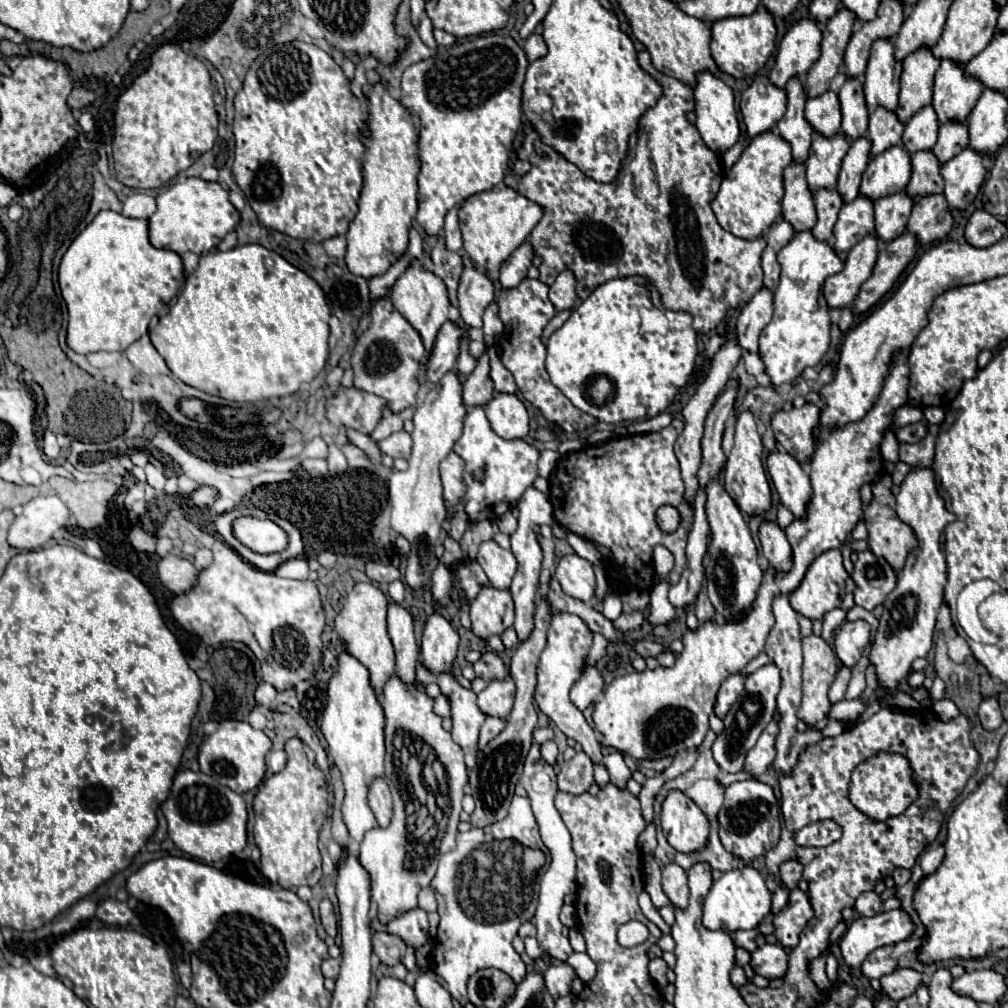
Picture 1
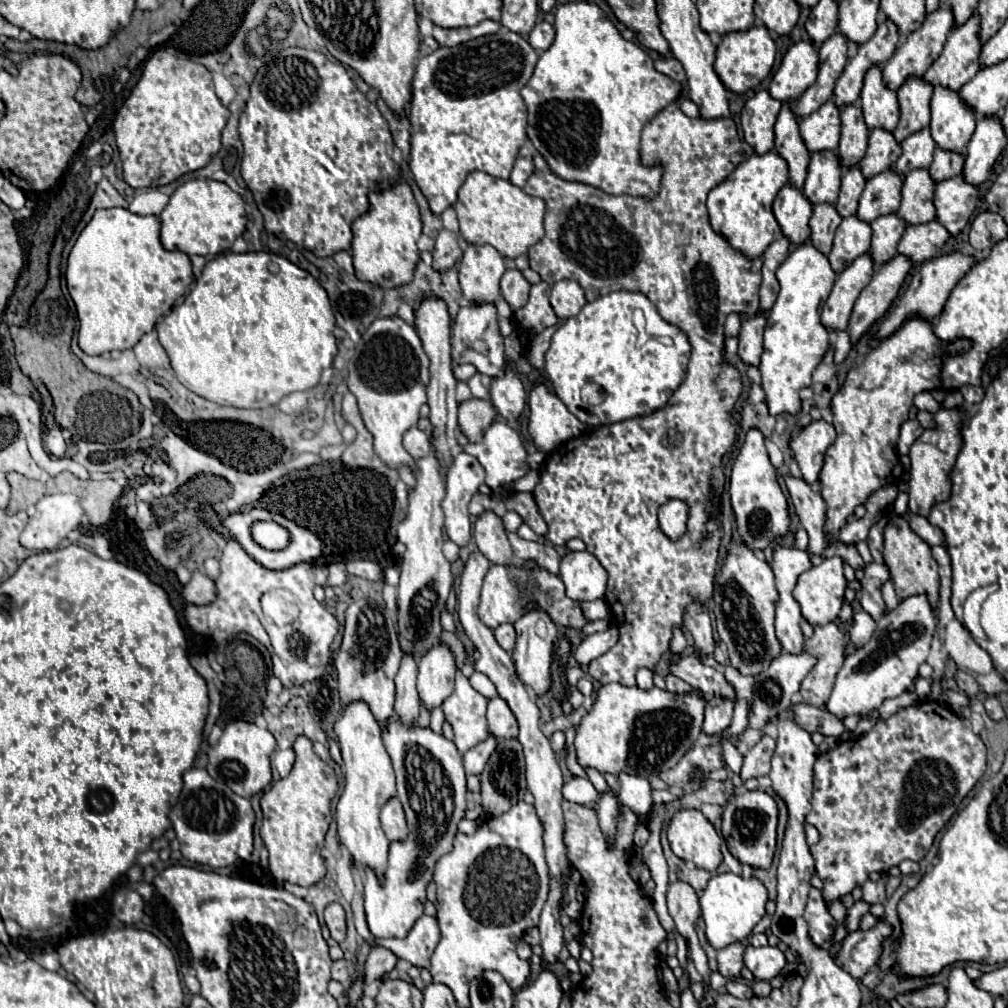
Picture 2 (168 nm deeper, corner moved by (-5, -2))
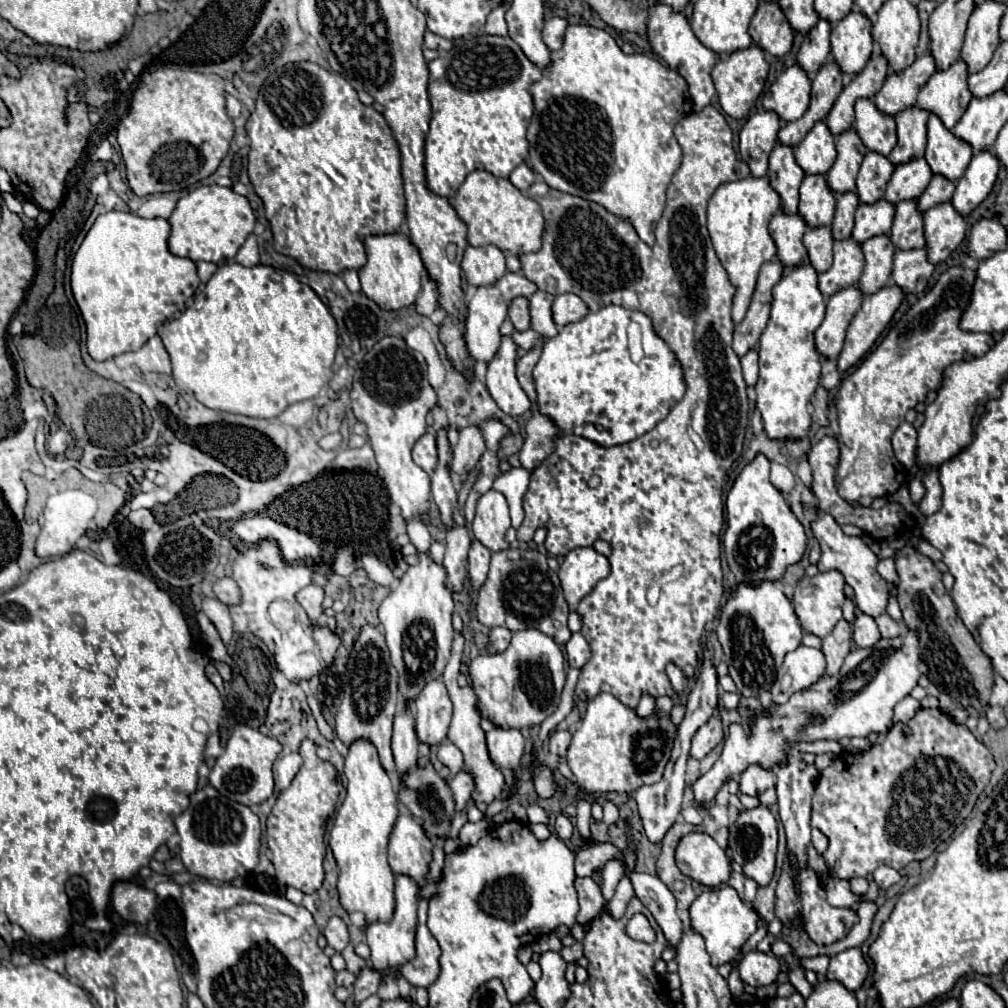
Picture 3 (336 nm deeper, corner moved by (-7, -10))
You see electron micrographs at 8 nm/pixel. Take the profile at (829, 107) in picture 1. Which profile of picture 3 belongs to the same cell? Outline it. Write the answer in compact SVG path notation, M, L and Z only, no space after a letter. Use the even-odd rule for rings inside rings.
M824 121L816 123L810 133L794 147L794 155L798 165L804 169L808 175L818 175L818 173L828 173L828 169L836 161L836 145L834 145L834 135L826 127Z

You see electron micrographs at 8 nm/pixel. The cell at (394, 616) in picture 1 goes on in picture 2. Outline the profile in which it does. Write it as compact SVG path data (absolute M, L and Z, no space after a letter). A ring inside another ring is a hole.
M404 655L400 671L396 675L396 701L394 701L394 711L404 725L414 725L420 711L416 675L418 667L414 655Z

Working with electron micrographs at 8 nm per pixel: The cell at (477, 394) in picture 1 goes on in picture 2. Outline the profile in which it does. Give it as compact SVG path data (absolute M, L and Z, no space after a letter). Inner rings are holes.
M470 399L460 405L458 409L458 425L464 437L470 443L476 443L484 437L484 431L494 423L496 409L490 401L482 399Z

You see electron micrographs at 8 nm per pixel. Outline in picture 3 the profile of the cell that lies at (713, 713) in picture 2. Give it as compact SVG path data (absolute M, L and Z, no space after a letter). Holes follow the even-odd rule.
M714 713L694 735L690 755L696 759L702 759L706 753L710 753L722 741L722 735L724 735L724 729L722 729L720 715Z

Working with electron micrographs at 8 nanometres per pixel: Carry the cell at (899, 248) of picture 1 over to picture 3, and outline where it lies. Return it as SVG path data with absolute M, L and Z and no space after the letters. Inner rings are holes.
M886 285L874 295L866 295L862 307L854 315L848 331L844 349L838 357L838 371L844 373L848 367L852 367L860 357L876 343L884 327L890 323L892 315L900 307L904 293L900 287Z

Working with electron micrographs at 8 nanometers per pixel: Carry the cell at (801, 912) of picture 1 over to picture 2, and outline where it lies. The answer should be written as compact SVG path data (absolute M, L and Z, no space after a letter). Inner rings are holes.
M812 887L804 915L806 915L808 925L810 925L810 937L812 937L812 941L816 945L822 945L826 939L830 939L834 935L836 921L828 913L828 907L826 907L826 901L822 897L822 891Z

